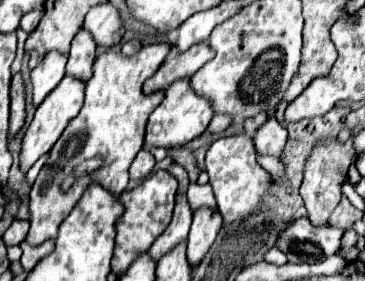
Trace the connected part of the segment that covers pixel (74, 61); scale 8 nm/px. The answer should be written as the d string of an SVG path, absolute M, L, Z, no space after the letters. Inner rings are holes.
M79 30L77 36L71 42L69 62L67 62L67 74L75 76L79 80L89 80L93 74L93 60L97 56L97 44L93 36L87 30Z

